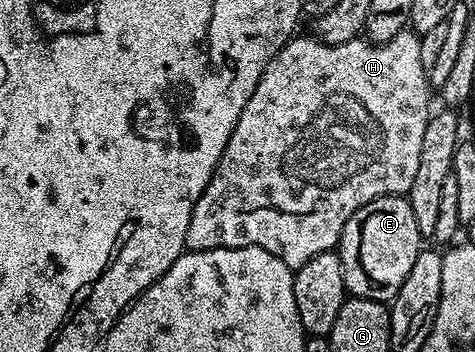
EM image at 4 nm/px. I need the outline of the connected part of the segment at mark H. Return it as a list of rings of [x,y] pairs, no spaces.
[[[408,29],[397,33],[393,41],[384,43],[372,43],[363,37],[356,37],[344,43],[322,43],[317,37],[310,38],[292,37],[268,58],[265,73],[261,81],[257,81],[257,89],[253,89],[253,97],[249,97],[245,109],[241,109],[241,117],[225,145],[221,161],[216,165],[205,193],[201,193],[193,209],[193,217],[189,221],[187,230],[186,250],[208,251],[218,247],[260,247],[273,253],[273,257],[281,257],[281,261],[285,261],[287,267],[297,269],[305,265],[305,261],[321,253],[335,251],[338,248],[341,233],[345,229],[345,221],[349,221],[349,217],[353,217],[353,213],[361,209],[361,205],[369,205],[369,201],[382,195],[406,196],[413,185],[413,177],[417,173],[417,164],[421,157],[421,141],[425,134],[425,125],[433,114],[431,107],[433,88],[429,82],[429,68],[421,65],[419,36]]]

